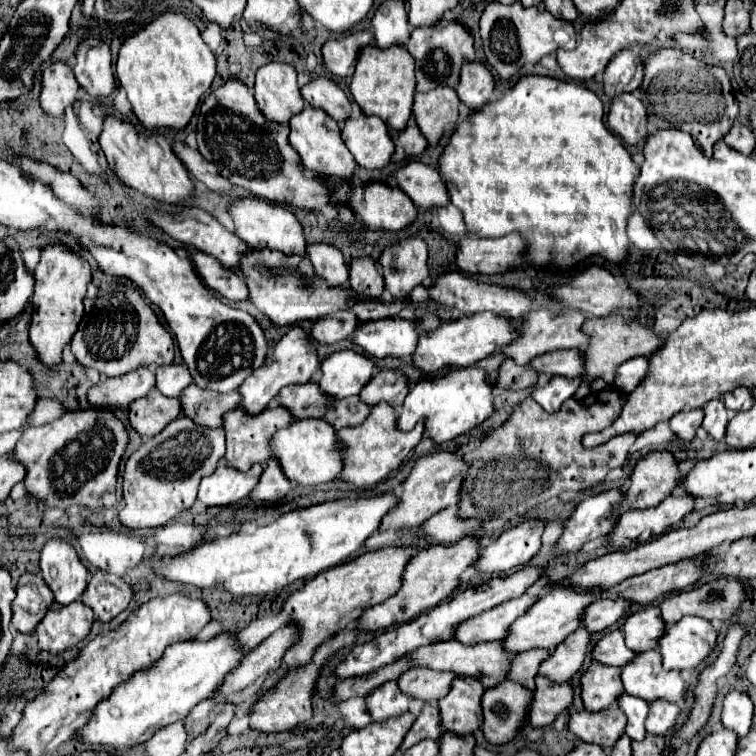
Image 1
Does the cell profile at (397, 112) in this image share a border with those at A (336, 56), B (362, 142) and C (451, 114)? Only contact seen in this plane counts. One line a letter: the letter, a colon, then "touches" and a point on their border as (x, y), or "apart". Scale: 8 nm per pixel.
A: touches (358, 57)
B: touches (380, 119)
C: touches (413, 104)

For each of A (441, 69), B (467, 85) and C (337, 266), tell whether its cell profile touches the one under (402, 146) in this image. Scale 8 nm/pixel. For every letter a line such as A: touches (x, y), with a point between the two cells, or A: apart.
A: apart
B: apart
C: apart

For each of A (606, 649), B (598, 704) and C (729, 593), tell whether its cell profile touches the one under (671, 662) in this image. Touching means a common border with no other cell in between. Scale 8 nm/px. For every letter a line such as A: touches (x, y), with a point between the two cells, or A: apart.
A: apart
B: apart
C: touches (690, 615)

